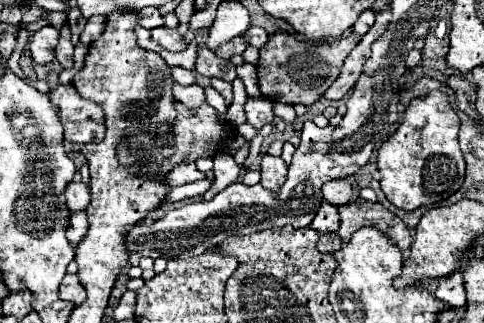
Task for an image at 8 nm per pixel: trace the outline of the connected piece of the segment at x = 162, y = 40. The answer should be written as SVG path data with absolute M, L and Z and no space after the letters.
M158 27L158 29L152 29L152 39L156 43L160 43L164 49L168 51L184 51L186 49L186 43L184 43L184 37L176 31L176 29L168 29L168 27Z

